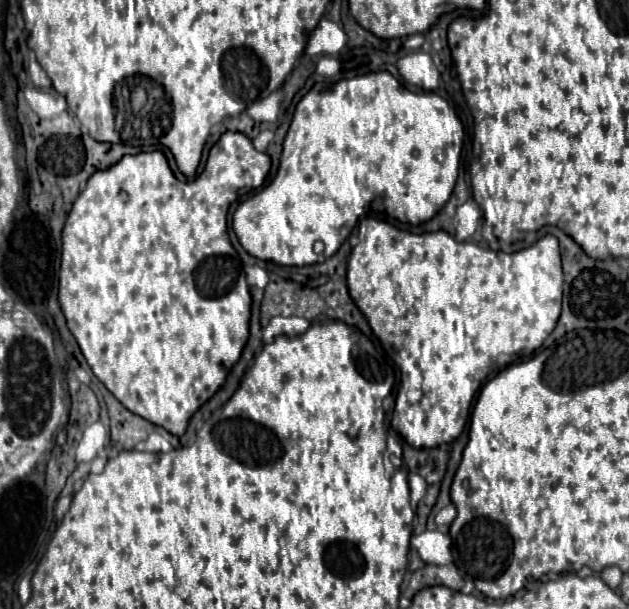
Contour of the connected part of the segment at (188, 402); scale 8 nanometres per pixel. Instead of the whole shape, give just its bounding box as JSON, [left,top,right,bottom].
[59,132,271,436]

